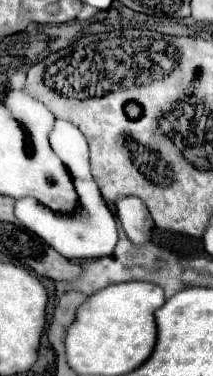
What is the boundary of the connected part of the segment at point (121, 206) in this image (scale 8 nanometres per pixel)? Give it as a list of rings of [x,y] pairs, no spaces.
[[[121,198],[115,202],[115,208],[117,218],[121,220],[123,230],[133,244],[145,244],[151,240],[153,220],[139,198]]]

